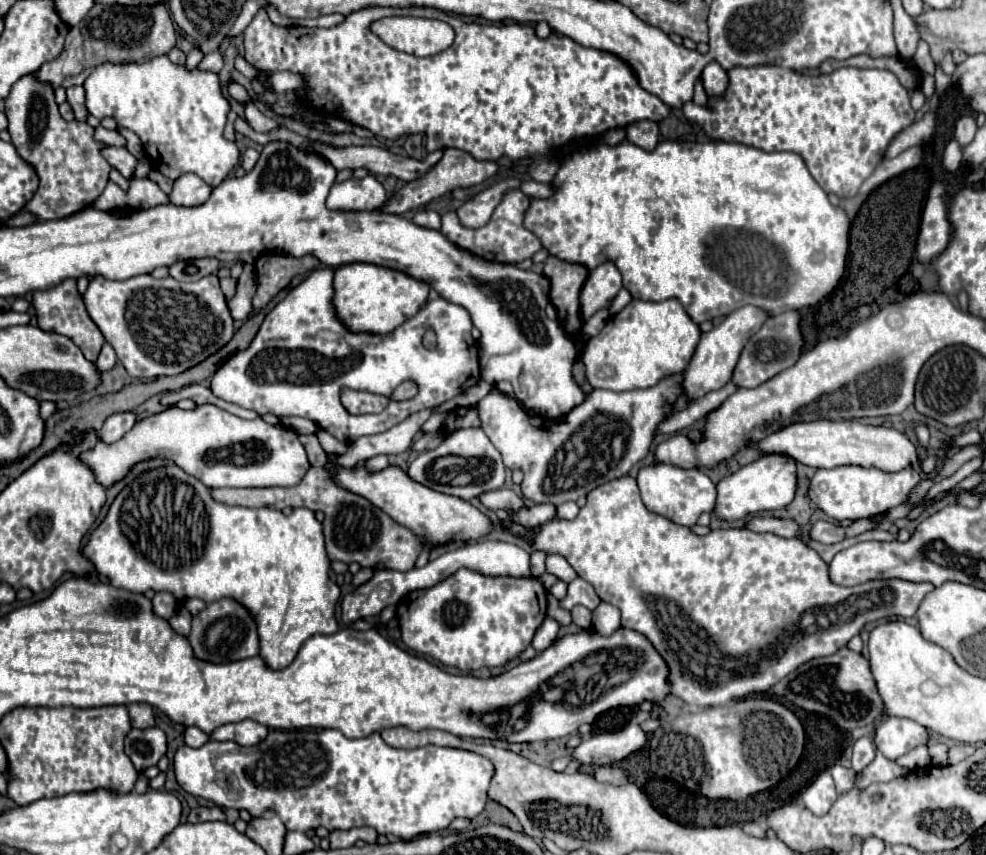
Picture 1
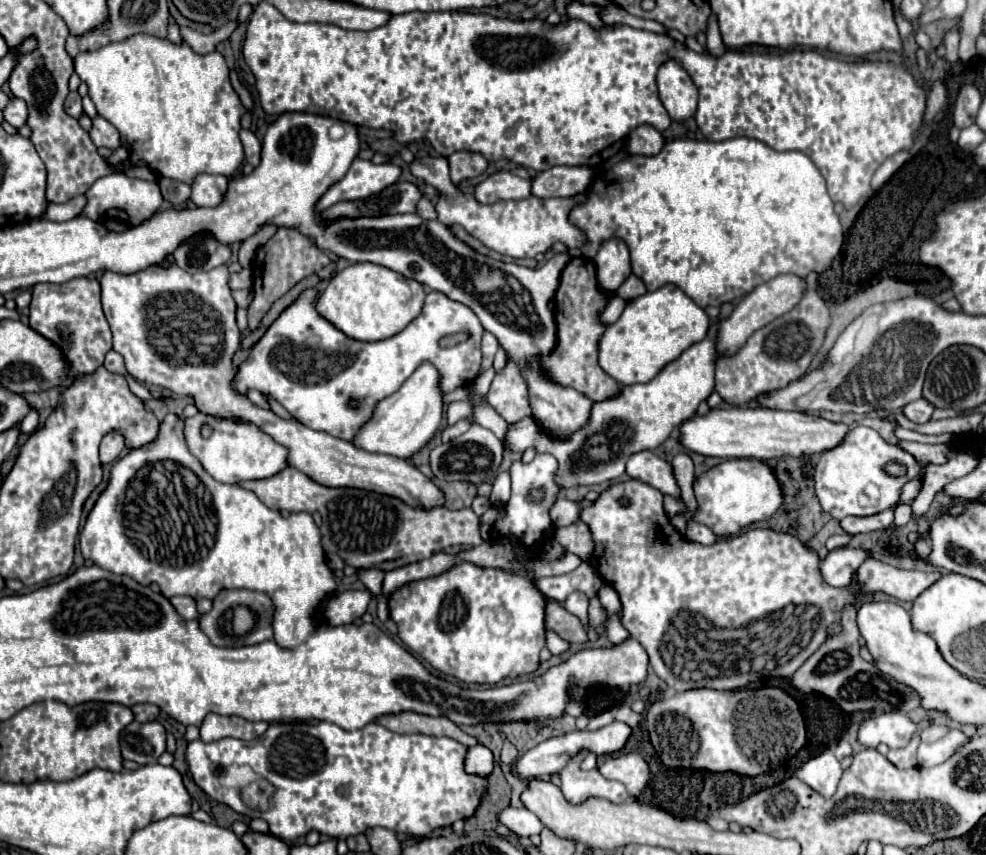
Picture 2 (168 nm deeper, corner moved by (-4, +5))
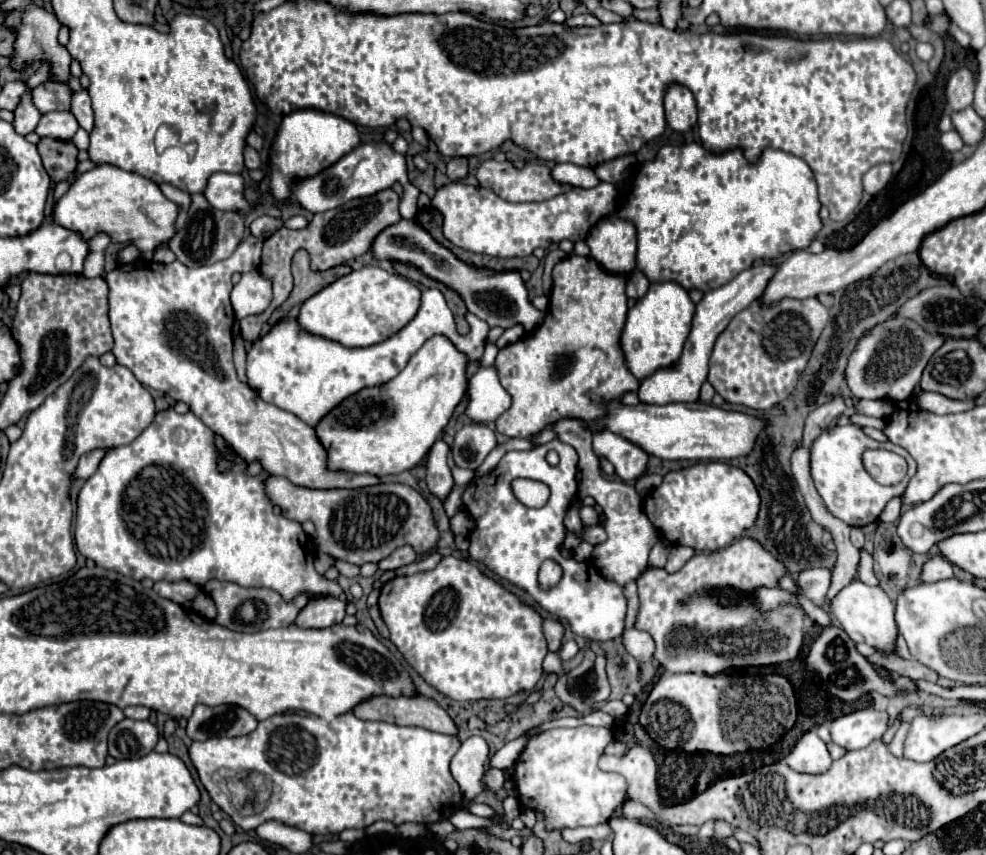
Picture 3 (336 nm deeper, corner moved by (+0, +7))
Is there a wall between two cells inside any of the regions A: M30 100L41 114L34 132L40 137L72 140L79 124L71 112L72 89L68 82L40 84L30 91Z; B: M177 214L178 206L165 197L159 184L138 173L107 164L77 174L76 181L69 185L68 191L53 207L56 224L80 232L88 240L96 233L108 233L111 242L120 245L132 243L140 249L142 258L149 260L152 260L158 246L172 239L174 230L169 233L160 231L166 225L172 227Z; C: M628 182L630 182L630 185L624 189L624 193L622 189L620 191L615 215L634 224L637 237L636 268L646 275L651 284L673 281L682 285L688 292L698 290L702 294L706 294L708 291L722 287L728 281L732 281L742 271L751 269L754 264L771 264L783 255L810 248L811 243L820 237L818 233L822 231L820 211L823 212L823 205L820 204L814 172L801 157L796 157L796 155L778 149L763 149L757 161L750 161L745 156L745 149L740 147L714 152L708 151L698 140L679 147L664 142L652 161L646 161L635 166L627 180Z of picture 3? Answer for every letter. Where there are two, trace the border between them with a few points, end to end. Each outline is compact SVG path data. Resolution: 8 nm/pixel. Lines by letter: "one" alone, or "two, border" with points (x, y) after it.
A: two, border (70, 111), (52, 110), (41, 114)
B: one
C: one

